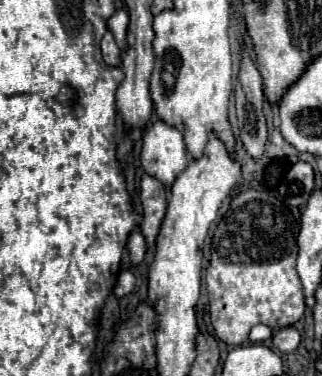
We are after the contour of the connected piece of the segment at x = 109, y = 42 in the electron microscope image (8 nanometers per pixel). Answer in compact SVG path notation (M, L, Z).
M106 31L106 35L102 37L102 57L104 57L104 63L110 65L110 67L118 67L120 65L120 47L114 43L114 35L110 31Z

